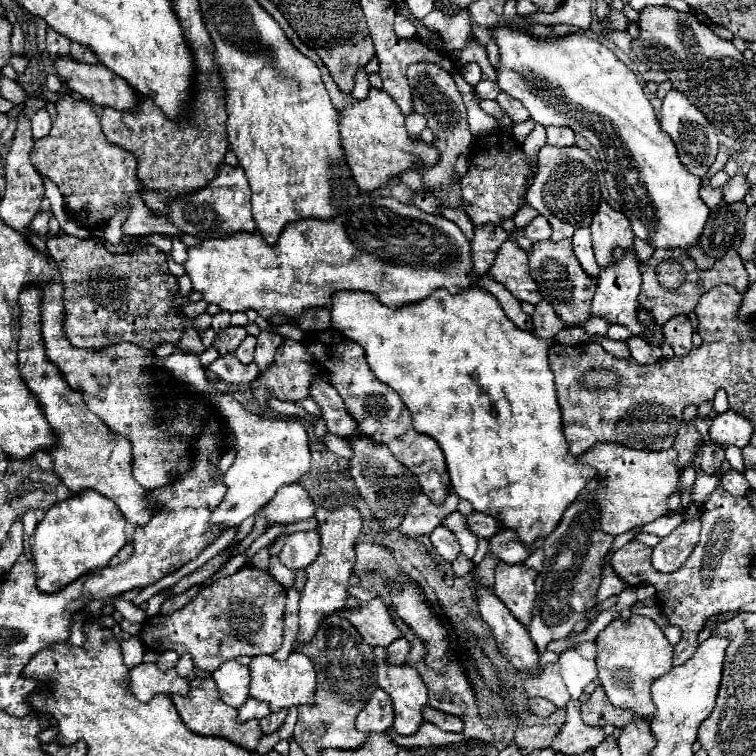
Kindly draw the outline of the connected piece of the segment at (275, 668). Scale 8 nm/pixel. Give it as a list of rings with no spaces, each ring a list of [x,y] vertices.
[[[293,652],[283,662],[275,660],[271,656],[255,656],[249,670],[251,670],[249,694],[255,700],[271,704],[269,708],[273,712],[279,712],[279,710],[291,708],[291,706],[303,706],[303,704],[315,702],[315,668],[313,668],[313,662],[303,654]]]

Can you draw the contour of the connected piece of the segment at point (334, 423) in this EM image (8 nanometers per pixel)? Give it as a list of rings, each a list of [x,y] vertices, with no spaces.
[[[315,378],[309,388],[309,394],[321,406],[323,420],[327,422],[327,428],[331,434],[337,434],[343,438],[363,434],[359,430],[359,424],[355,420],[351,420],[351,414],[347,412],[341,396],[329,382],[325,382],[323,378]]]

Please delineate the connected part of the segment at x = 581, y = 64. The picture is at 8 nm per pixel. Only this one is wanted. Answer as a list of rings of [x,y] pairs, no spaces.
[[[497,26],[497,28],[491,30],[491,34],[493,34],[493,38],[495,38],[497,46],[499,46],[499,64],[495,66],[495,72],[497,72],[497,84],[499,84],[501,92],[505,92],[505,94],[509,94],[511,98],[519,100],[519,102],[529,110],[533,122],[537,122],[537,124],[541,124],[541,126],[567,126],[567,128],[571,128],[573,132],[585,136],[585,138],[591,142],[591,146],[597,148],[599,160],[601,160],[601,164],[603,164],[605,184],[607,184],[607,188],[609,188],[609,194],[611,194],[611,198],[621,206],[621,212],[631,220],[631,226],[633,226],[635,236],[639,236],[641,240],[653,244],[655,248],[681,248],[681,250],[685,250],[685,252],[689,250],[689,246],[697,244],[699,234],[701,234],[701,230],[703,230],[703,226],[705,226],[705,222],[707,222],[707,218],[709,218],[709,208],[707,208],[705,202],[699,198],[699,178],[695,178],[691,172],[687,172],[687,168],[681,164],[681,160],[679,160],[679,156],[677,156],[677,150],[675,150],[675,144],[673,144],[671,138],[661,130],[659,120],[657,120],[657,116],[655,116],[655,112],[653,112],[653,106],[651,106],[649,98],[645,96],[643,86],[639,84],[637,76],[635,76],[607,46],[603,46],[601,42],[597,42],[597,40],[593,40],[593,38],[581,36],[579,32],[569,34],[569,36],[563,36],[563,38],[537,40],[537,38],[533,38],[533,36],[531,36],[527,30],[523,30],[523,28]]]

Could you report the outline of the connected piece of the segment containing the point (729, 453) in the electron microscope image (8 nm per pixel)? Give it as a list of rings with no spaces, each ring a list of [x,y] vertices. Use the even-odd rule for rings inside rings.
[[[733,445],[727,446],[725,448],[725,458],[729,461],[734,469],[741,474],[744,473],[745,465],[740,448]]]

